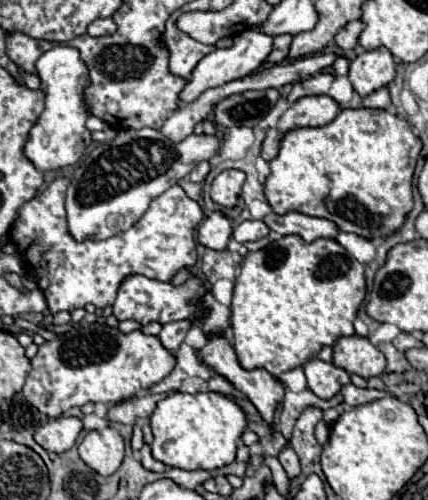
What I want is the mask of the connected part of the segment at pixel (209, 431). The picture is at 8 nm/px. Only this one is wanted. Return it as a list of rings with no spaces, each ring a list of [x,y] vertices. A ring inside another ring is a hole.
[[[170,393],[162,399],[152,417],[150,427],[154,433],[152,455],[168,467],[178,469],[218,469],[236,459],[236,445],[248,427],[244,411],[220,393]]]

